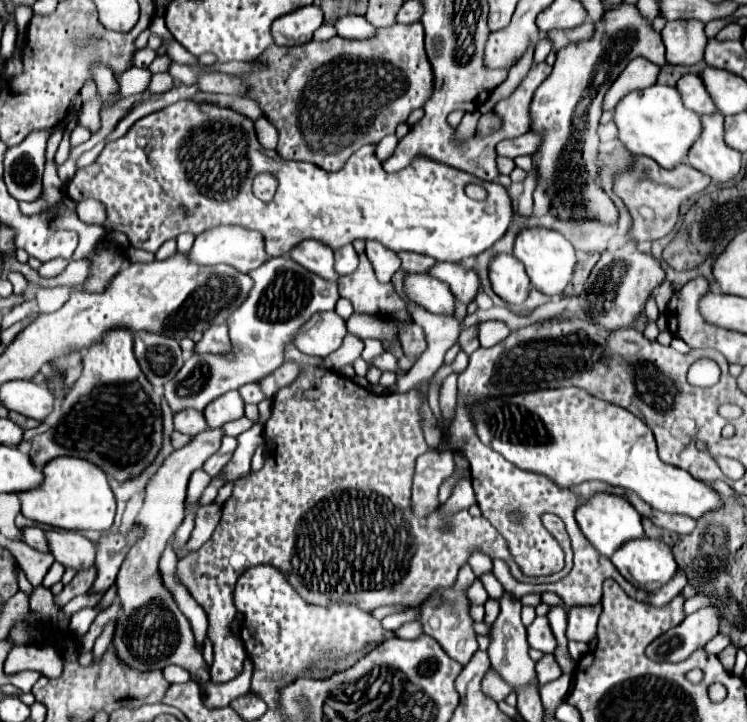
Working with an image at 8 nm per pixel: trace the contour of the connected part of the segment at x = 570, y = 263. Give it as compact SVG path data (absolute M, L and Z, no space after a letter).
M522 228L516 234L514 256L524 264L530 284L536 290L548 294L550 298L564 296L564 288L572 280L572 272L576 266L576 250L560 232L550 230L550 228Z

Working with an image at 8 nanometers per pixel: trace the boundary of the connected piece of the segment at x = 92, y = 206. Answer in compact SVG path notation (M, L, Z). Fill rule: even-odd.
M82 200L82 204L78 204L78 216L88 224L102 224L102 220L106 220L106 208L102 208L98 200Z

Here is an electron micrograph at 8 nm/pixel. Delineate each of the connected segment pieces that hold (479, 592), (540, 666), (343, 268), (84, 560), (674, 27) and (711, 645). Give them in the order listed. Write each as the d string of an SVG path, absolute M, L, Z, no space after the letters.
M476 580L476 582L468 588L468 598L470 598L472 604L486 604L488 594L486 594L486 590L484 590L484 586L482 586L480 580Z
M544 654L536 662L536 674L538 674L540 684L546 684L550 680L556 680L562 674L562 670L560 670L560 664L556 664L556 660L554 660L552 654Z
M346 244L346 246L342 246L342 248L338 248L336 252L334 252L334 270L342 276L342 274L350 274L350 272L354 272L356 270L356 266L358 266L358 254L356 254L356 250L352 248L352 244Z
M46 530L46 540L50 544L50 554L62 566L88 568L94 564L94 544L80 532L70 530Z
M672 20L662 30L662 42L670 64L692 66L702 62L708 38L700 20Z
M718 634L716 638L712 638L712 640L706 644L706 650L712 652L712 654L720 654L728 644L730 644L730 638L728 638L726 634Z

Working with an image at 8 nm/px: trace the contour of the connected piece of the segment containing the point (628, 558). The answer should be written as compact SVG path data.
M654 538L630 540L622 544L610 560L628 582L636 582L636 586L646 592L664 586L678 570L670 548Z

